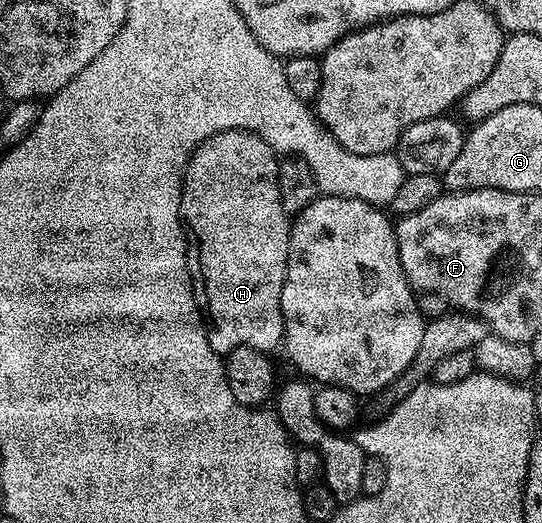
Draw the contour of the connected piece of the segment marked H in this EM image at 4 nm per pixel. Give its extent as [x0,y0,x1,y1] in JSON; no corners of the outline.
[180,128,292,354]

